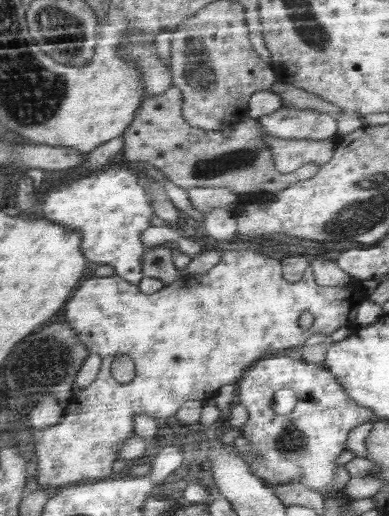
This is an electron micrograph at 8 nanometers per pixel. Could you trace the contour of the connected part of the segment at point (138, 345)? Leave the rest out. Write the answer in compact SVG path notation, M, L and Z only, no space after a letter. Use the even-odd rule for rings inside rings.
M244 248L241 251L224 250L222 251L222 259L220 263L217 263L212 269L208 270L204 274L200 274L192 279L180 279L165 285L160 291L156 293L147 294L142 292L137 284L132 284L128 280L122 279L119 275L113 275L108 277L94 277L84 280L74 293L74 297L66 303L63 320L72 327L72 331L76 333L76 337L80 339L80 343L90 351L90 354L100 355L102 357L102 365L100 371L94 379L94 382L88 384L84 390L80 390L78 394L73 394L72 399L65 407L62 416L58 419L58 422L53 426L48 426L46 429L36 430L32 432L34 438L34 455L36 455L36 481L38 485L43 488L50 488L53 491L63 488L64 486L87 484L90 482L96 482L97 480L104 480L104 477L110 475L112 477L112 463L119 459L119 450L123 447L123 444L130 437L135 435L134 433L134 417L138 413L144 413L144 415L150 415L150 417L164 417L170 418L174 416L179 409L181 409L184 403L190 400L203 400L204 391L216 391L218 387L222 387L226 384L234 384L236 379L240 380L240 375L244 369L248 369L254 361L258 361L260 357L274 356L274 353L280 353L282 349L296 349L296 345L302 345L313 335L324 334L330 335L336 330L340 330L341 327L347 327L350 324L354 324L356 319L356 311L360 307L362 301L368 301L367 293L364 293L360 289L360 279L356 282L346 282L342 286L324 287L316 284L316 280L313 276L313 267L310 266L306 269L304 276L300 278L300 281L290 283L282 277L282 263L279 259L272 259L266 256L264 253L258 253L252 249ZM302 313L312 313L314 315L314 322L308 329L302 329L300 327L300 317ZM118 355L128 355L130 359L134 359L136 363L136 377L130 381L130 383L118 383L110 377L110 363L114 361L114 357Z

